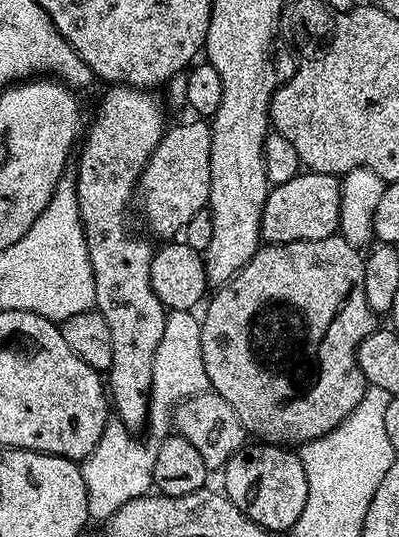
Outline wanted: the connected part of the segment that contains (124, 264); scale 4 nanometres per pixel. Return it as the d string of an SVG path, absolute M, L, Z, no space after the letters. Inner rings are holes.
M110 85L109 90L101 98L101 103L97 106L97 119L89 126L89 135L85 138L85 144L81 148L81 159L77 162L77 174L75 181L77 184L77 199L79 200L79 216L83 224L83 232L87 240L87 252L91 256L91 272L95 276L95 300L96 310L101 313L103 320L107 320L107 328L111 328L111 368L107 371L107 394L111 399L112 409L115 411L116 421L122 422L127 429L134 432L141 432L146 429L149 420L149 398L151 397L151 384L153 383L153 369L155 368L155 351L159 349L159 340L163 340L163 328L165 327L165 315L167 307L155 296L155 288L151 288L151 262L155 253L154 243L149 243L148 237L140 238L133 231L133 226L129 223L129 201L134 201L135 191L139 186L139 179L145 170L145 165L149 162L153 150L159 144L161 137L165 135L167 121L165 122L165 110L167 106L164 101L156 98L154 91L149 88L138 88L135 86L115 86Z

